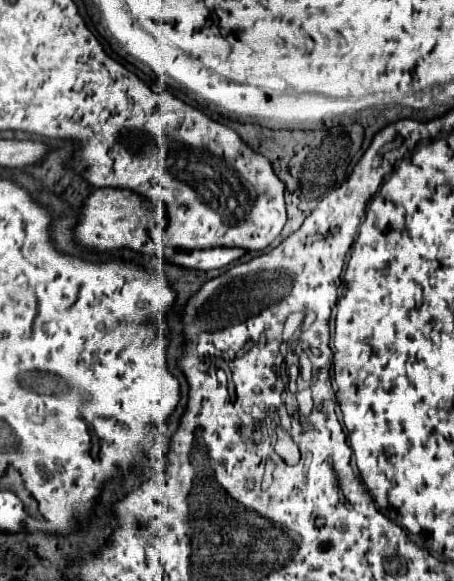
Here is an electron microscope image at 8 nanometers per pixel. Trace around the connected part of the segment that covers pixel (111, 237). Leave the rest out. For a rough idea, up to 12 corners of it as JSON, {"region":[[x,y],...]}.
{"region":[[97,188],[75,228],[99,252],[141,248],[167,208],[123,188]]}

